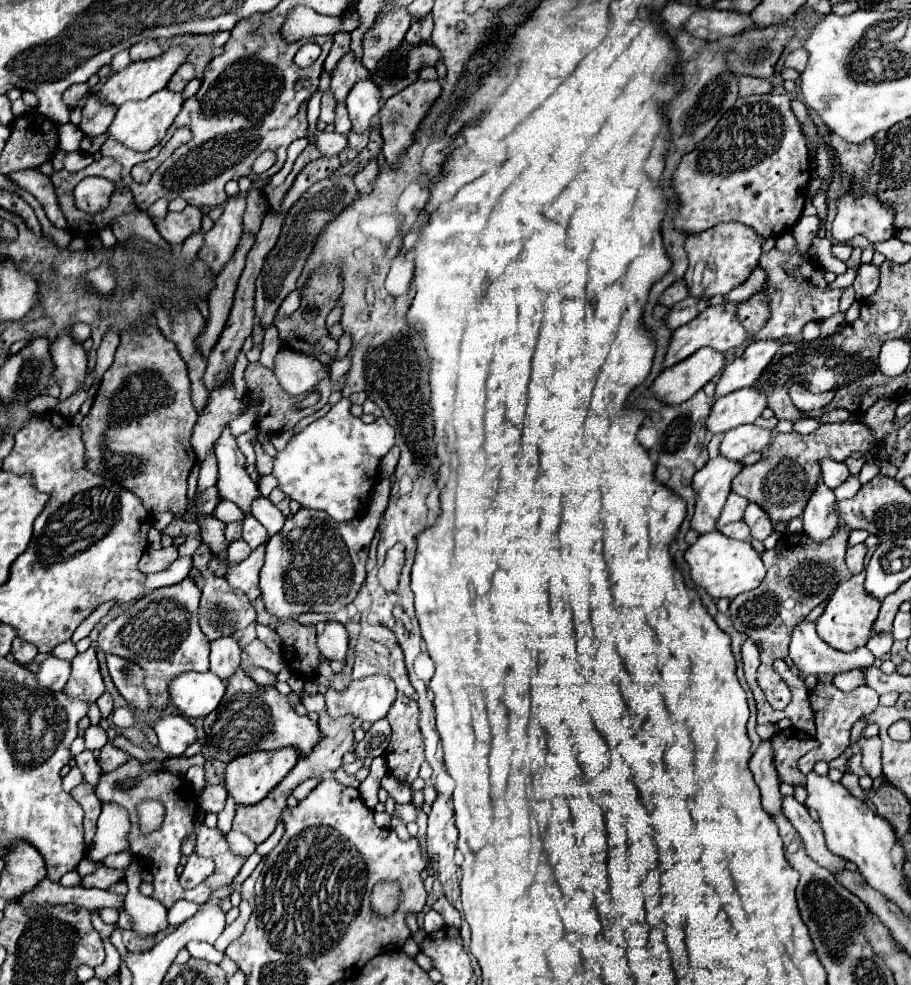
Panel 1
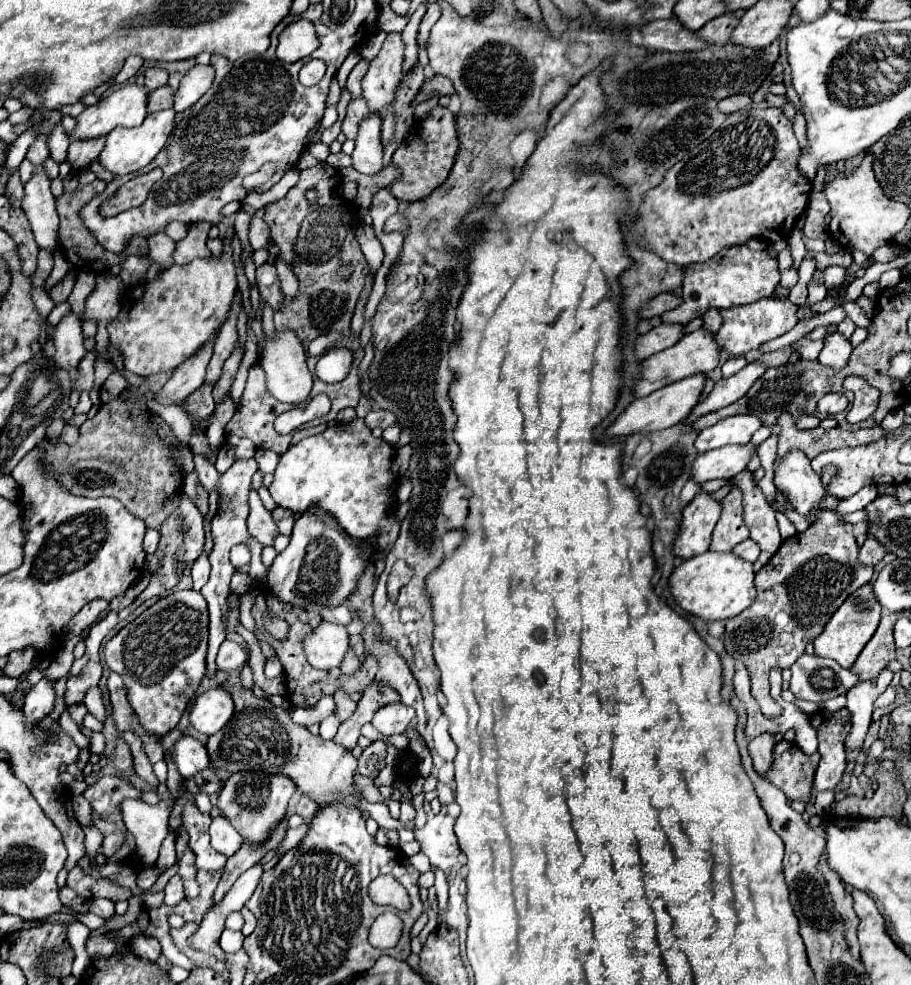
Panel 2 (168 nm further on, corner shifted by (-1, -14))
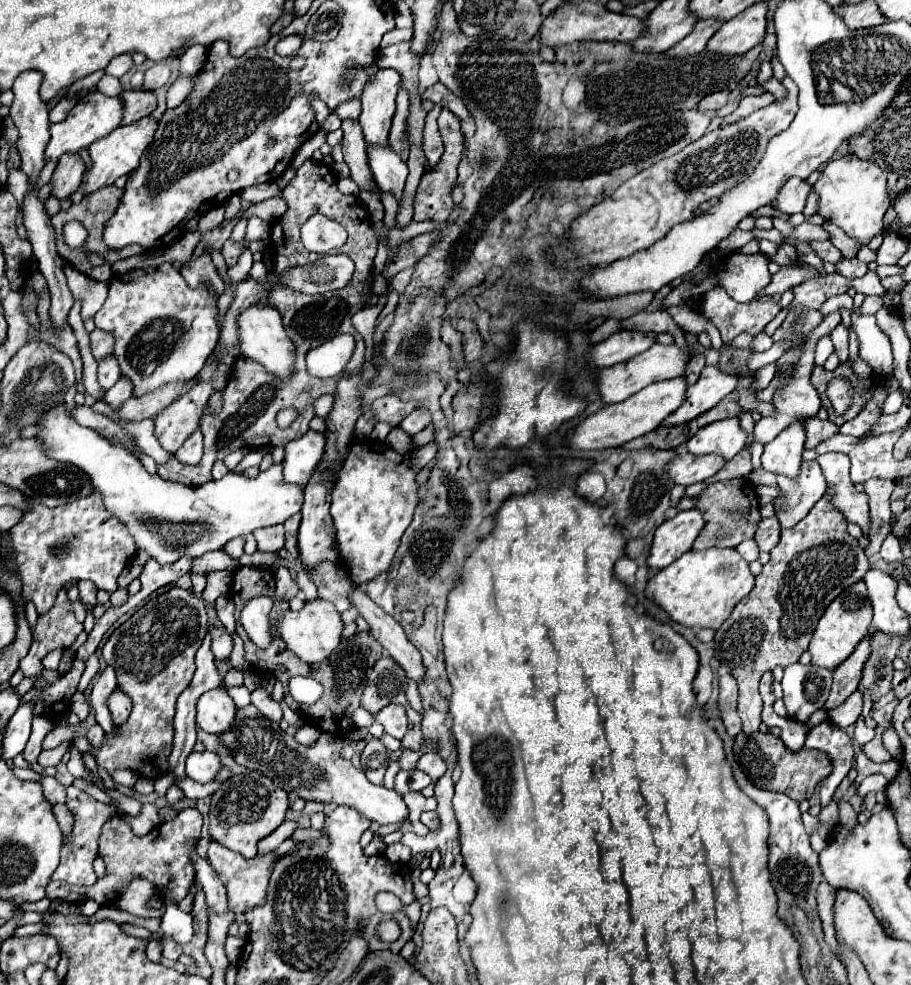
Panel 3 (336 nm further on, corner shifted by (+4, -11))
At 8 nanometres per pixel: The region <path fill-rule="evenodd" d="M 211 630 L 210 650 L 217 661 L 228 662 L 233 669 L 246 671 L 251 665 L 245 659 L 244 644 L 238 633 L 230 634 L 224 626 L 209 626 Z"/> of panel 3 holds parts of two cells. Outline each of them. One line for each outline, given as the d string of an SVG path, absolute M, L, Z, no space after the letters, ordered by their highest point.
M209 626L209 630L211 630L210 650L212 650L215 660L228 662L228 657L234 647L231 634L226 631L224 626Z
M238 633L232 634L232 642L234 642L234 647L232 653L230 653L230 657L228 657L228 663L233 667L233 669L238 669L241 671L246 671L247 669L251 668L251 665L245 659L246 652L244 649L244 644L240 636L237 635Z

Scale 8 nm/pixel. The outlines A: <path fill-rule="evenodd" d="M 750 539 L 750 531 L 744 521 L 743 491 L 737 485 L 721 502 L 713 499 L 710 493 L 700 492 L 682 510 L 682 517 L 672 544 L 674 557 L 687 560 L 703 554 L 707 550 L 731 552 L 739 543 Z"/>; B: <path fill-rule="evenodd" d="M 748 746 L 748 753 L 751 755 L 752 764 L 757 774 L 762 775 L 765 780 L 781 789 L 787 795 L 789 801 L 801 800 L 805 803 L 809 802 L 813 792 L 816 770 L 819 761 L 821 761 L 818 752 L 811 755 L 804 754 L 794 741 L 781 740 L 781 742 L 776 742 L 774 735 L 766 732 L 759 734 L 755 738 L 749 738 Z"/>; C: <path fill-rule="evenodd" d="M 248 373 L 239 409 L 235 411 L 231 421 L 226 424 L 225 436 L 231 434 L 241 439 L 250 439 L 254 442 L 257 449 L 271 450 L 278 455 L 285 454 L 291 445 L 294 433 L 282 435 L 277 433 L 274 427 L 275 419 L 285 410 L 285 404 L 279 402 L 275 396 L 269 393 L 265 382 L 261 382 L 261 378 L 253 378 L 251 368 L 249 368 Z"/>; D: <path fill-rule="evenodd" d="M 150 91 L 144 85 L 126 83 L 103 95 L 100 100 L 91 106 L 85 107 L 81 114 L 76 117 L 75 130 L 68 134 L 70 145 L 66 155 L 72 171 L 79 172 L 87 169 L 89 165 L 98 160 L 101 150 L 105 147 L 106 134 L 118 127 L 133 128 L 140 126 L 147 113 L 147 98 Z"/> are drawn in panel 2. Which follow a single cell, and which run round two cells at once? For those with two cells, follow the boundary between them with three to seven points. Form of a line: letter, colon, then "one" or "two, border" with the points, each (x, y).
A: two, border (720, 502), (720, 514), (711, 532), (709, 549)
B: two, border (776, 742), (772, 747), (770, 766), (763, 776)
C: one
D: two, border (105, 137), (100, 135), (90, 139), (73, 140), (70, 142)

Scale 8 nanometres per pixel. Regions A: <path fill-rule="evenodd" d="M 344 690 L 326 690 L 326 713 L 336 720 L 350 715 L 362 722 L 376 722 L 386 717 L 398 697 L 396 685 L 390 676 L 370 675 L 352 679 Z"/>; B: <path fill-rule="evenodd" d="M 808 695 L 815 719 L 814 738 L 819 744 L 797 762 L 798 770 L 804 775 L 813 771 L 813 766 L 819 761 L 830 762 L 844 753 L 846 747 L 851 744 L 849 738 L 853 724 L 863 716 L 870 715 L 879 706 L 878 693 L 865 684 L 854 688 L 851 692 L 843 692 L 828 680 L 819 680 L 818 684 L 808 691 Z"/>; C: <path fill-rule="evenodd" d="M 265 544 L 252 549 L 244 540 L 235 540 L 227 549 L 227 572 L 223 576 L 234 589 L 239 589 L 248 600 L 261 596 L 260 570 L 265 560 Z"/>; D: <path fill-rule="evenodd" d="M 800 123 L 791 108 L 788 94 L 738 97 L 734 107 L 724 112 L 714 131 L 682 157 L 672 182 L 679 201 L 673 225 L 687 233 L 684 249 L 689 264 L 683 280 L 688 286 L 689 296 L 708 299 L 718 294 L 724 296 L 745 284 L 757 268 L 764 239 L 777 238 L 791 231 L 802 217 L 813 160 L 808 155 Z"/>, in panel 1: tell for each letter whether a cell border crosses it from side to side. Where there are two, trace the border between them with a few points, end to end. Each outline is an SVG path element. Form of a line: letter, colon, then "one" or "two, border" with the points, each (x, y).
A: one
B: one
C: two, border (253, 549), (237, 564), (227, 562)
D: two, border (687, 235), (702, 231), (722, 221), (733, 220), (749, 225), (764, 238)

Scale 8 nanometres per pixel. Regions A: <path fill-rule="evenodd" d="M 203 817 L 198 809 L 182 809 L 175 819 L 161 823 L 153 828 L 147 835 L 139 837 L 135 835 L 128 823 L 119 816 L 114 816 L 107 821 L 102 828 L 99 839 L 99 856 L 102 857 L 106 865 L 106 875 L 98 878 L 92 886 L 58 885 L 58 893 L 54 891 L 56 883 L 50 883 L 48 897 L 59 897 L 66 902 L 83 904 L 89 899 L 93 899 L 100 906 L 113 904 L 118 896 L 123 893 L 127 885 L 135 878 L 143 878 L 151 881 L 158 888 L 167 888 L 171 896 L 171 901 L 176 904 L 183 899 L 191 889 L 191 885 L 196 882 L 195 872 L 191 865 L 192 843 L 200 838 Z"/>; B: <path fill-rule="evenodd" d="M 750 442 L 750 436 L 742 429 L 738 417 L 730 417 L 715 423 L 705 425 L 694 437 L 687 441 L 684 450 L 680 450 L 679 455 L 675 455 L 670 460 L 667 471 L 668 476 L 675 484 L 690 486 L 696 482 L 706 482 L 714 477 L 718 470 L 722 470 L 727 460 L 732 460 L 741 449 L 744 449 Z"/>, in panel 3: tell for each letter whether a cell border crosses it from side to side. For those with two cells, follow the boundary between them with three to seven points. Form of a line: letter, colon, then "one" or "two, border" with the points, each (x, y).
A: one
B: two, border (685, 449), (694, 454), (716, 453), (727, 459)

